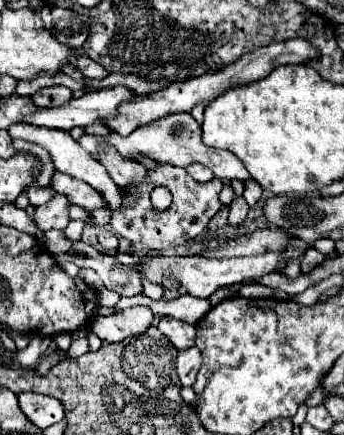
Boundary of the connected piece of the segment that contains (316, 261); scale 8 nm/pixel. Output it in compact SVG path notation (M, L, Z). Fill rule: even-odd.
M308 248L308 250L306 250L306 256L304 256L304 260L302 260L300 270L302 270L302 272L310 272L314 266L320 266L324 260L326 260L324 254L320 254L320 252L314 250L314 248Z

